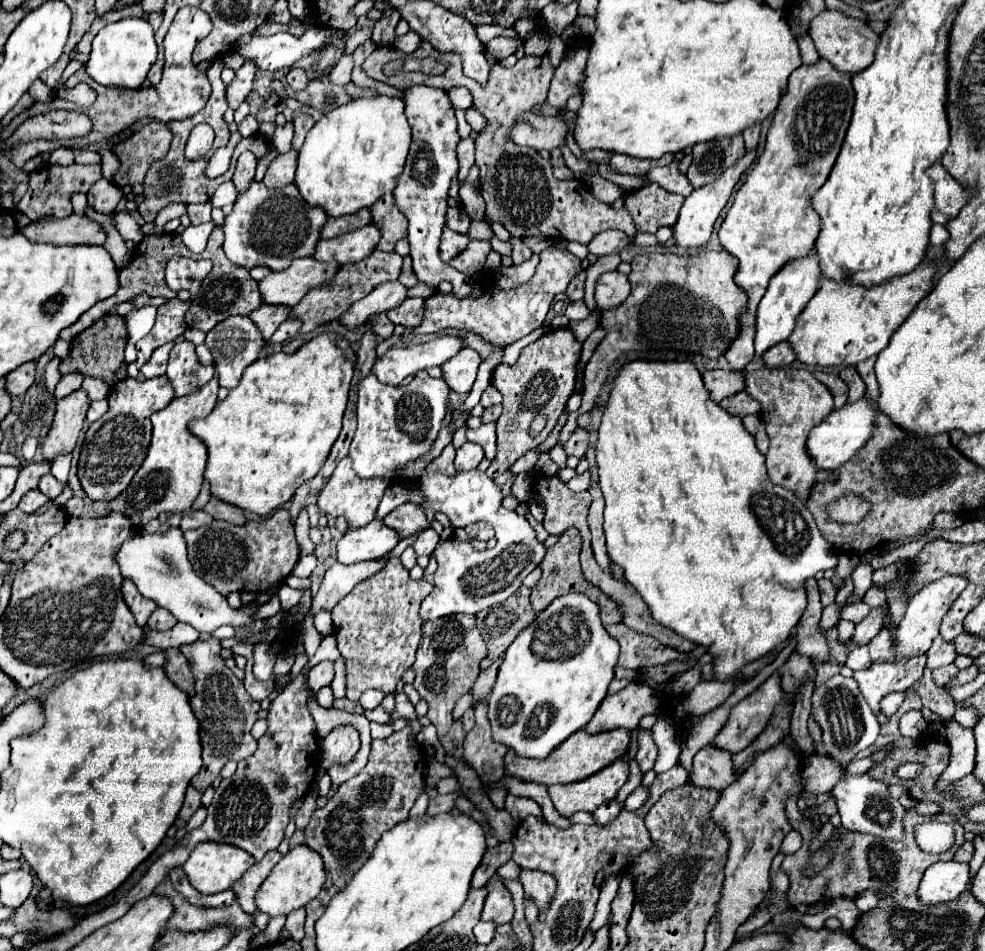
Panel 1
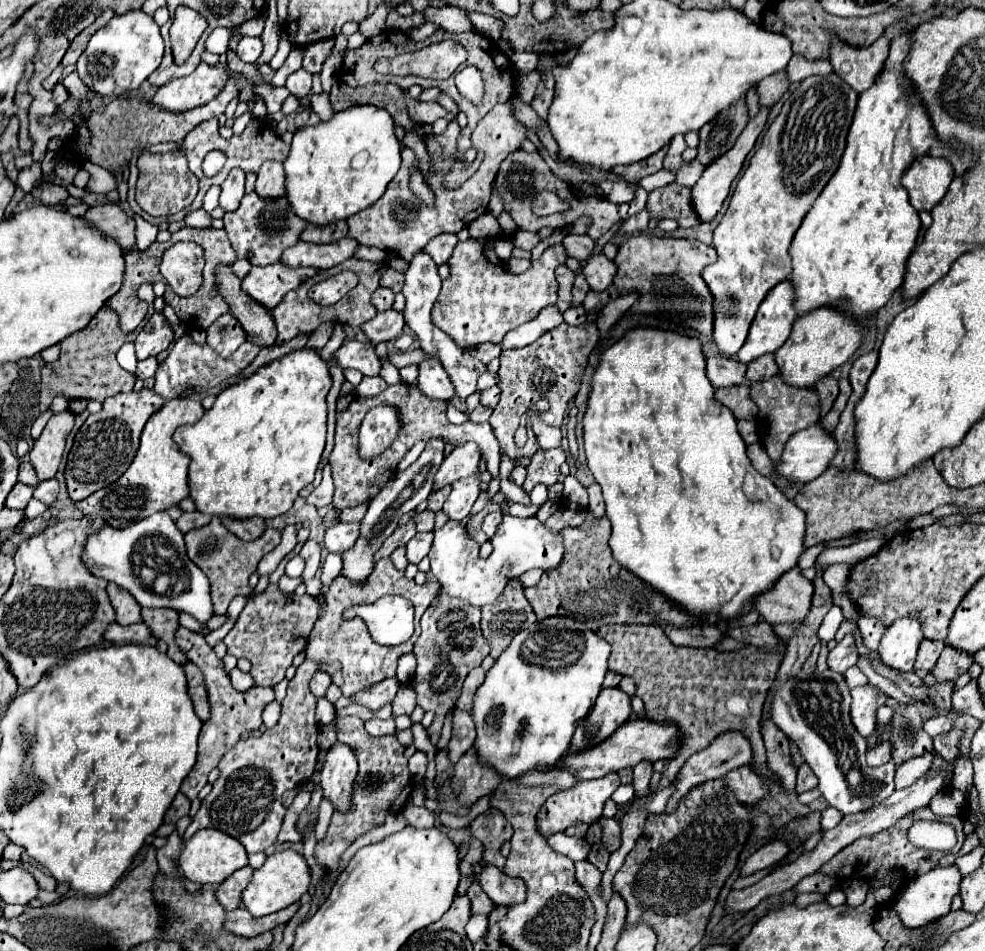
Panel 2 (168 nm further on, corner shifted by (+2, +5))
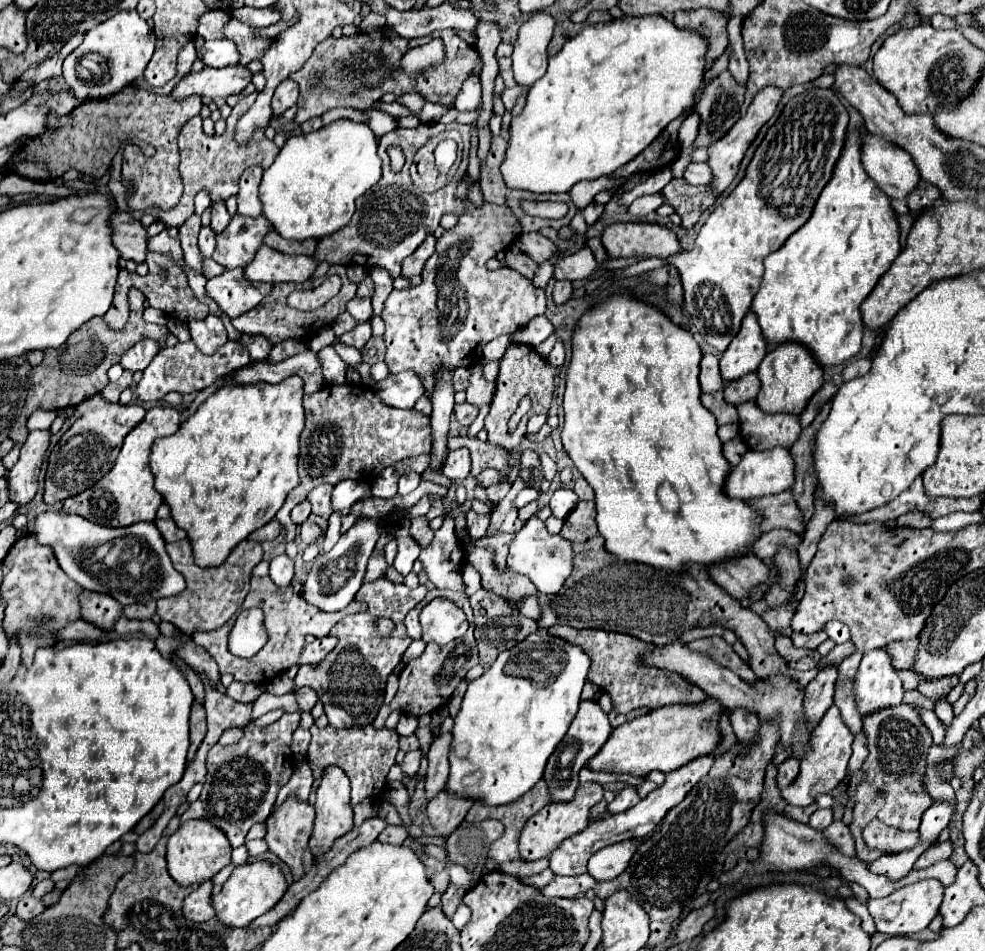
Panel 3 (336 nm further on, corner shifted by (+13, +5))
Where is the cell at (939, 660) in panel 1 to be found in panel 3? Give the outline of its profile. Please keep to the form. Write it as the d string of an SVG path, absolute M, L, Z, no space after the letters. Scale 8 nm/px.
M910 639L910 641L894 641L890 645L886 645L886 649L890 651L890 657L894 659L894 667L896 669L910 669L914 667L916 655L918 655L918 639Z

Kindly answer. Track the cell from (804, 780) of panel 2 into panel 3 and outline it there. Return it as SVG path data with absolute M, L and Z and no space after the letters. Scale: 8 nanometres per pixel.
M786 759L780 763L778 767L778 787L780 789L786 789L790 787L796 777L798 777L798 771L800 771L800 763L796 759Z

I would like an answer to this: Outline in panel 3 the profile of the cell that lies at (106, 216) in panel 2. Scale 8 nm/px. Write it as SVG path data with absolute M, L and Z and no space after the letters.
M114 211L110 217L110 229L112 229L112 243L118 247L118 253L124 259L134 259L136 263L142 263L146 259L146 229L138 219L134 219L130 213Z

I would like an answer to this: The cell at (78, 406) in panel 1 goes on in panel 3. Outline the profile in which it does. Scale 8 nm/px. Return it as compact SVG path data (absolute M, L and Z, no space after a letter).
M50 429L46 431L32 431L28 439L22 445L18 463L10 469L8 481L10 481L10 501L16 501L20 505L26 505L38 487L38 473L42 467L44 453L50 445Z

